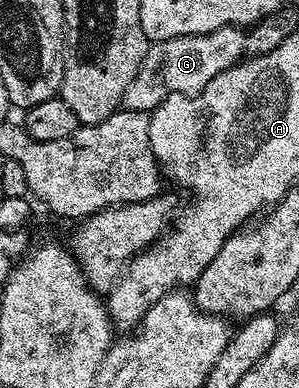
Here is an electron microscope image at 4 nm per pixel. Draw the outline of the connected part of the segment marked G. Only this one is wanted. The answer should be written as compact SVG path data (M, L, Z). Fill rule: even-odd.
M235 26L219 28L197 36L179 36L169 40L157 40L151 45L134 78L126 90L123 107L129 112L151 113L170 94L195 96L206 86L206 82L218 78L222 70L239 64L245 55L245 29Z

